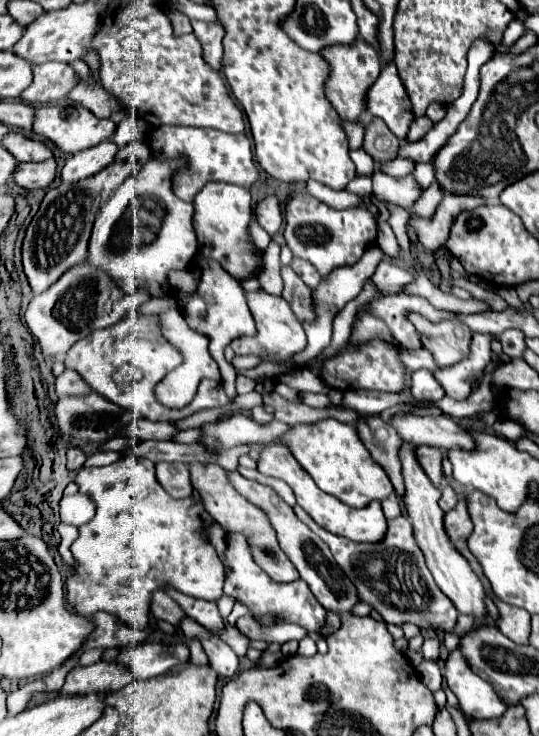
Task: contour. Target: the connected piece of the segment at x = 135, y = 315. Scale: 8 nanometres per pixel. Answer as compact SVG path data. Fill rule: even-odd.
M131 310L129 316L125 316L121 322L109 326L109 328L101 328L101 330L93 330L89 336L77 340L69 352L63 358L65 366L79 372L83 376L83 380L101 396L105 396L107 400L119 404L121 408L133 410L137 414L141 414L147 420L167 420L167 422L175 422L181 418L187 418L199 410L205 408L215 408L215 406L225 406L229 404L229 398L223 390L221 382L209 380L209 378L201 378L199 382L199 390L195 400L183 408L183 410L169 410L165 406L161 406L155 398L153 398L153 386L171 370L175 370L181 364L181 352L177 352L177 348L173 348L173 344L169 344L165 340L165 336L161 334L161 326L159 326L159 316L157 314L143 314L139 310ZM125 368L129 372L125 372L121 382L115 382L113 372Z

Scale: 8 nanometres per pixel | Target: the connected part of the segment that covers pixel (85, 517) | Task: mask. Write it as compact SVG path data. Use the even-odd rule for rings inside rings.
M81 492L73 496L63 496L59 506L61 506L61 522L73 526L81 526L89 522L89 512L95 512L95 504L91 496L85 496Z

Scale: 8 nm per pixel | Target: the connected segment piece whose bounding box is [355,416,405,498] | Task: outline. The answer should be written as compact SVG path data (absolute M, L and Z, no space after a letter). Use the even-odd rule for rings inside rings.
M365 416L365 422L359 420L355 426L365 448L373 454L375 462L385 468L391 484L395 486L395 494L401 498L405 488L401 476L401 462L397 456L401 446L399 434L395 432L393 426L385 424L379 416Z

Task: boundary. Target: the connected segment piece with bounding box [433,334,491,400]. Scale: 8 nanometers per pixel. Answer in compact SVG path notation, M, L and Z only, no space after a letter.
M473 334L469 358L449 368L437 368L433 374L437 382L443 386L445 396L453 400L465 400L471 394L473 382L483 374L489 362L491 362L491 336Z

